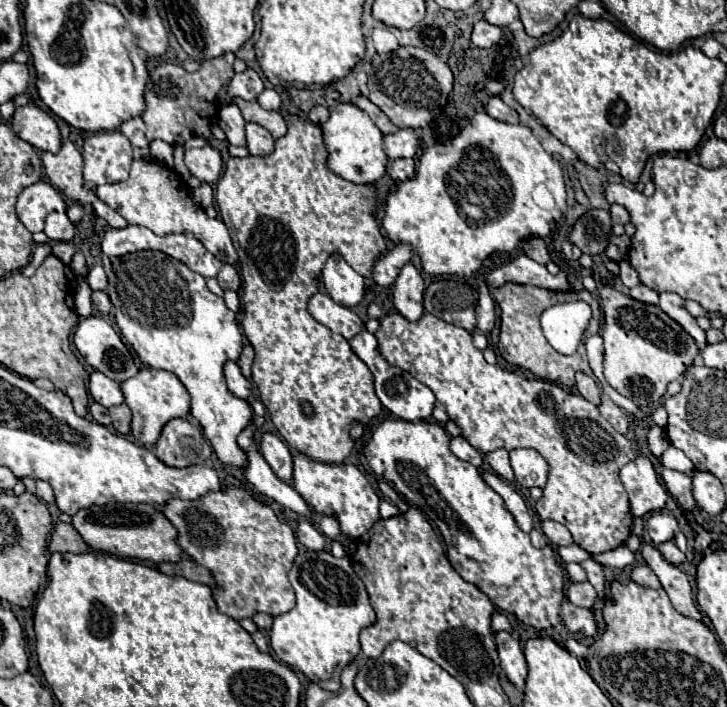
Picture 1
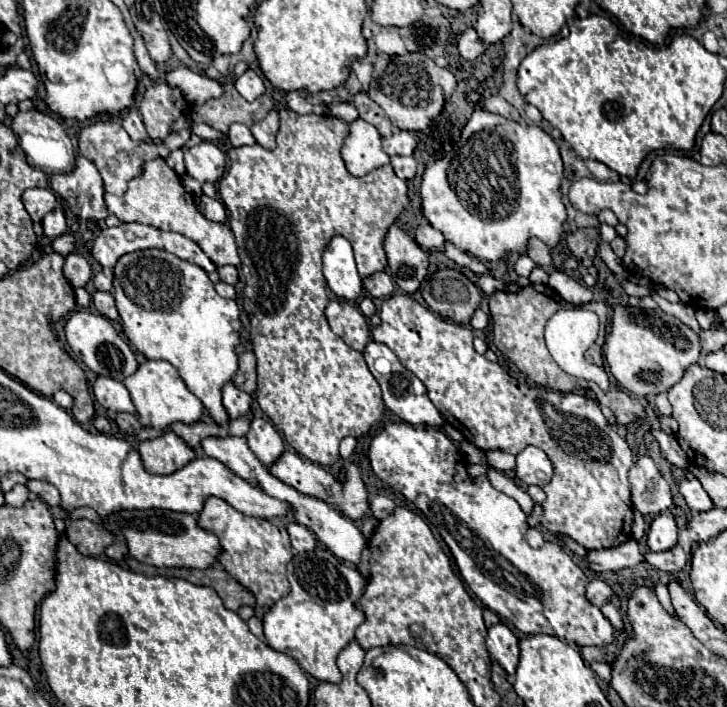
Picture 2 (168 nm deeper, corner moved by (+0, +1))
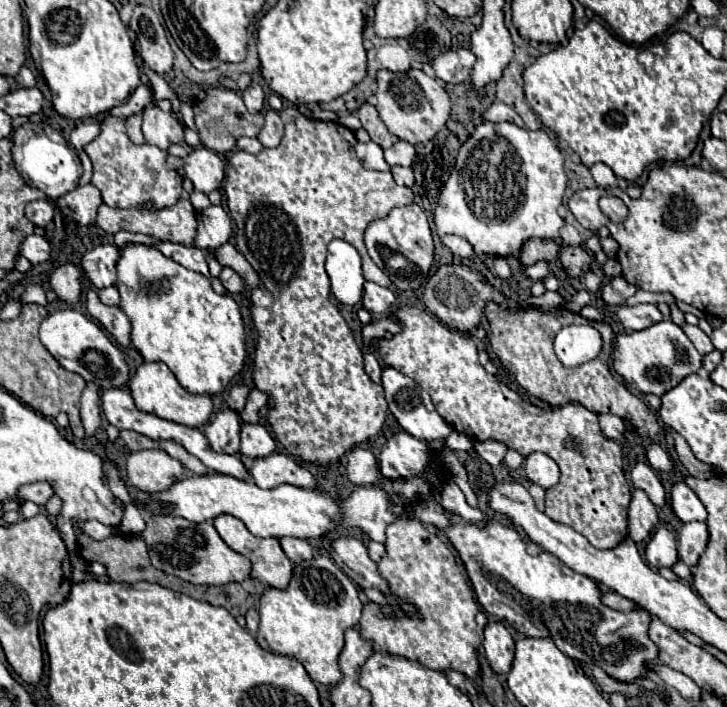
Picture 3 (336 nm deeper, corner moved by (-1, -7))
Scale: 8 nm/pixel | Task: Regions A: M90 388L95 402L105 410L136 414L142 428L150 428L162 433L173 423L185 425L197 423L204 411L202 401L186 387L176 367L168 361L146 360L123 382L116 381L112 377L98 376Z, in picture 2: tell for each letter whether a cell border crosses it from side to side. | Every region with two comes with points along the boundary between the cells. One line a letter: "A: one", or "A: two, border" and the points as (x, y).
A: two, border (123, 381), (130, 397), (136, 413)

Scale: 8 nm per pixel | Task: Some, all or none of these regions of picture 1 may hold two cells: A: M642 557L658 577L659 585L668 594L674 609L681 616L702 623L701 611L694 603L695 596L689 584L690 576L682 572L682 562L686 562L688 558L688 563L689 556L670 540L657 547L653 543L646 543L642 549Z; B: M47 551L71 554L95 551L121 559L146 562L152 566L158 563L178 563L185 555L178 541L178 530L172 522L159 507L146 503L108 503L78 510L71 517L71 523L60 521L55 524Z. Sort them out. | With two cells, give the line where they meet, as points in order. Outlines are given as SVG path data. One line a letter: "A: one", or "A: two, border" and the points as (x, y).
A: two, border (657, 547), (656, 550), (667, 561), (681, 567)
B: two, border (71, 522), (80, 536), (91, 550)

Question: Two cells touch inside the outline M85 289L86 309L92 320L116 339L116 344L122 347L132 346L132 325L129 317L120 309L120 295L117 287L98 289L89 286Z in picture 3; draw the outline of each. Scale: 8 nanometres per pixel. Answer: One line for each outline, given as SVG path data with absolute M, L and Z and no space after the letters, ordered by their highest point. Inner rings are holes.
M89 286L85 289L86 309L92 320L98 322L102 328L116 339L116 344L122 347L132 346L131 330L132 325L129 317L125 315L120 306L104 305L100 301L98 290Z
M107 287L98 289L98 295L104 305L120 306L120 295L117 287Z

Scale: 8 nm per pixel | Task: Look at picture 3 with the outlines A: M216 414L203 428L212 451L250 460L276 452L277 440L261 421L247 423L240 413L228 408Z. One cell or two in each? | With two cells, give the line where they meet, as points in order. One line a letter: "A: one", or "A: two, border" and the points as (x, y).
A: two, border (242, 420), (240, 422), (239, 454)

